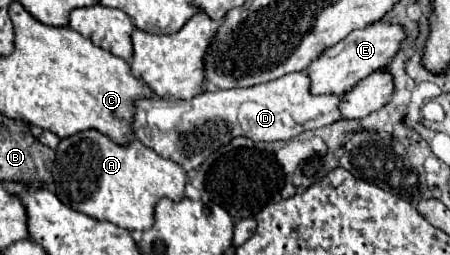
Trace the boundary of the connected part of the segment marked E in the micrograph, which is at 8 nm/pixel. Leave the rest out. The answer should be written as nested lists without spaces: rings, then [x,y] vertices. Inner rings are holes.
[[[375,21],[363,29],[351,31],[351,35],[339,41],[335,47],[327,49],[315,63],[311,63],[309,77],[311,77],[311,93],[313,95],[341,95],[353,89],[361,79],[369,77],[373,71],[383,69],[401,49],[401,43],[407,39],[407,33],[401,25]]]

